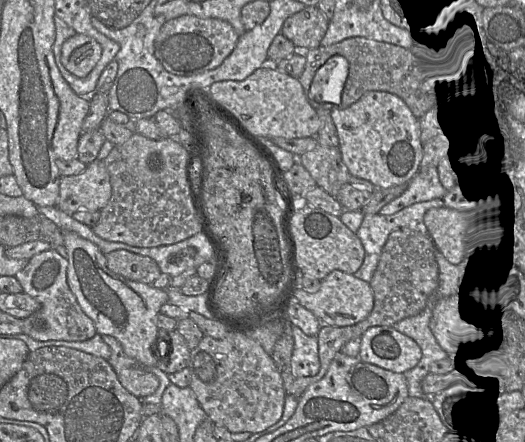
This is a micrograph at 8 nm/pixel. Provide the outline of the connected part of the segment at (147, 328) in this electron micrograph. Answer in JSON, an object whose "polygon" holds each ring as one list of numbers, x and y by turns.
{"polygon":[[63,232,64,247,67,251,67,283,75,295,82,311,93,321,96,332,100,335,110,335,121,344,124,353,137,360,142,367,156,366,155,342,158,342,159,329,157,315,160,307,168,302,167,292,152,284,131,281,112,272,106,264,106,256,89,240,74,232]]}

